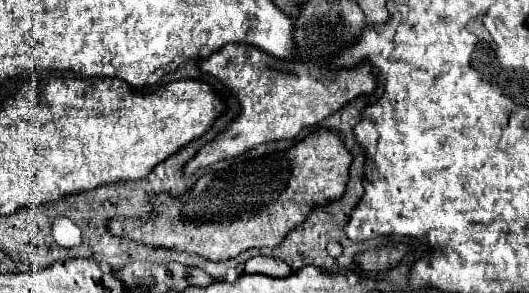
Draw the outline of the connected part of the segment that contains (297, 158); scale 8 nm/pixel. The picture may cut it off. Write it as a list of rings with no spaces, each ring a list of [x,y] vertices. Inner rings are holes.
[[[316,132],[296,146],[260,156],[246,152],[232,166],[220,172],[206,172],[190,192],[176,198],[162,194],[154,198],[156,212],[144,220],[114,218],[108,228],[114,236],[134,242],[166,246],[192,252],[210,260],[234,258],[248,248],[278,246],[282,238],[306,220],[314,204],[324,204],[342,196],[348,182],[352,156],[332,132]]]

